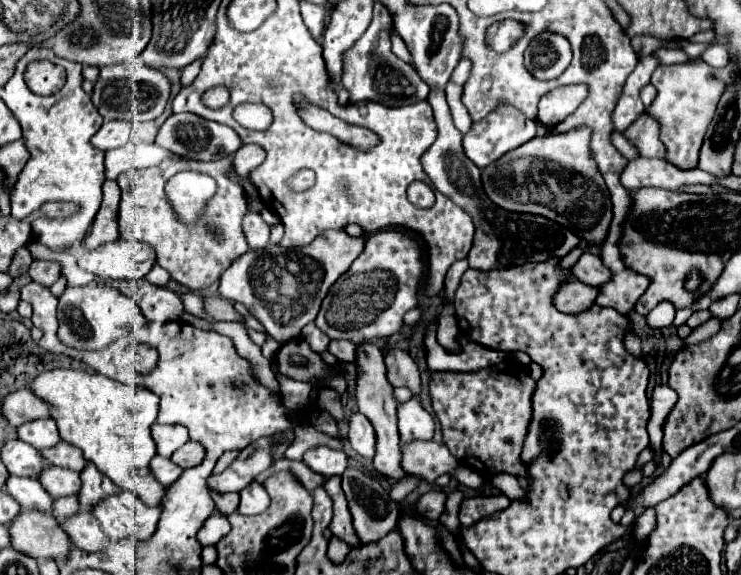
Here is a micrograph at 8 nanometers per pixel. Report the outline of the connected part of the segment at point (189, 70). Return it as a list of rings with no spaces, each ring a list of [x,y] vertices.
[[[203,56],[203,58],[199,58],[199,60],[195,60],[195,62],[191,62],[189,66],[185,66],[183,76],[181,76],[183,86],[187,86],[191,80],[195,80],[195,76],[199,74],[199,68],[201,68],[201,62],[203,62],[203,60],[205,60],[205,56]]]

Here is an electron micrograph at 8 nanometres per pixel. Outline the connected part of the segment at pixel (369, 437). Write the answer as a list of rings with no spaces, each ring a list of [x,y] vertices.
[[[361,412],[349,414],[349,442],[351,442],[353,450],[357,450],[361,456],[373,458],[375,432],[373,432],[371,422]]]

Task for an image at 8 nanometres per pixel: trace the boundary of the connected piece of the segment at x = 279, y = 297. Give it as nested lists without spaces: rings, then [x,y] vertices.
[[[325,230],[325,234],[319,234],[311,244],[307,246],[267,246],[263,250],[249,250],[241,258],[237,258],[223,274],[219,280],[219,292],[223,298],[231,302],[241,302],[263,326],[265,330],[273,336],[277,342],[289,342],[297,338],[303,330],[305,324],[313,322],[323,298],[327,296],[329,288],[335,284],[335,280],[349,270],[353,260],[361,254],[363,250],[363,238],[351,238],[347,236],[345,230]]]

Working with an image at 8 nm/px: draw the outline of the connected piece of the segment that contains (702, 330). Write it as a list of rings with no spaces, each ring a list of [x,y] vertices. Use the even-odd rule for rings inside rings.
[[[718,318],[709,319],[707,322],[694,329],[687,338],[683,339],[684,345],[696,344],[714,336],[720,330],[721,323],[722,321]]]

